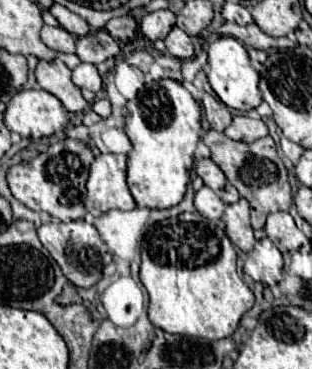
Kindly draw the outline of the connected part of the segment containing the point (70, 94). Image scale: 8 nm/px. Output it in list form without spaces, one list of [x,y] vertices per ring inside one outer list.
[[[60,59],[40,61],[34,75],[38,85],[44,91],[56,95],[70,113],[82,113],[86,109],[86,101],[80,95],[80,89],[70,79],[70,69]]]

